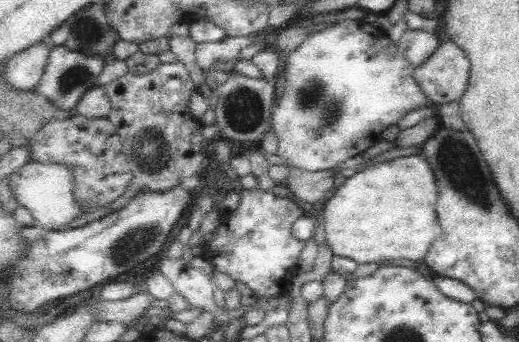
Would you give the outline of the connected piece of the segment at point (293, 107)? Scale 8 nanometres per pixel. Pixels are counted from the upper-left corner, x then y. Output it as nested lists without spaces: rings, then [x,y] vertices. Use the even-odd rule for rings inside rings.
[[[345,19],[337,23],[323,26],[315,33],[312,33],[300,46],[297,46],[296,50],[285,55],[284,60],[286,61],[283,65],[286,78],[286,83],[284,84],[285,89],[282,97],[275,99],[271,112],[271,126],[279,138],[279,149],[276,155],[285,162],[310,172],[328,170],[336,166],[336,164],[340,164],[340,162],[344,162],[357,154],[362,155],[366,149],[370,148],[370,146],[374,145],[382,138],[382,132],[384,132],[388,126],[397,124],[406,112],[412,110],[412,108],[418,108],[418,106],[434,106],[434,104],[426,99],[426,96],[422,93],[422,89],[420,89],[418,83],[414,81],[413,73],[415,66],[404,58],[404,55],[398,50],[397,43],[392,42],[390,38],[388,38],[387,31],[362,20]]]

